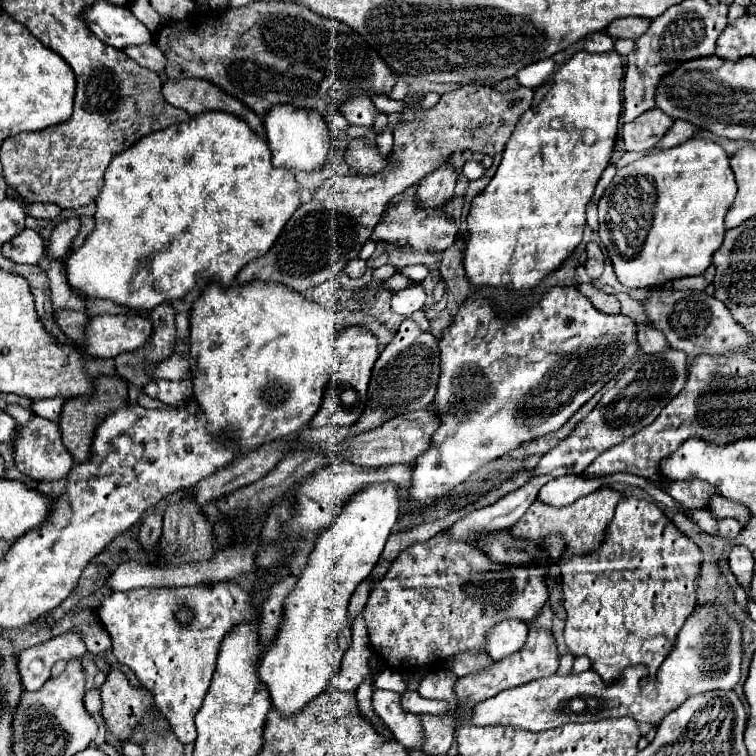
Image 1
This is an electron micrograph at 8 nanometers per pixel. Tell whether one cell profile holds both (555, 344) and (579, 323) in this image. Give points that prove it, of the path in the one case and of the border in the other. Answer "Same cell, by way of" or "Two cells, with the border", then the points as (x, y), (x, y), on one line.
Same cell, by way of (565, 333)

